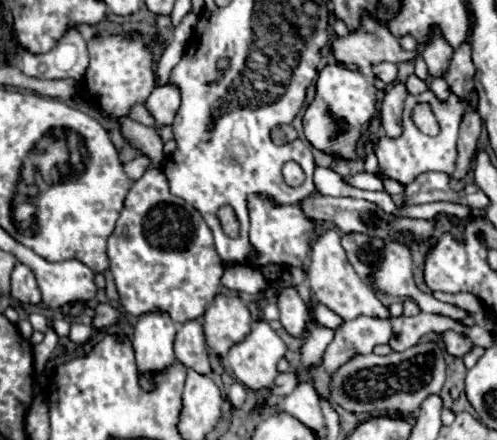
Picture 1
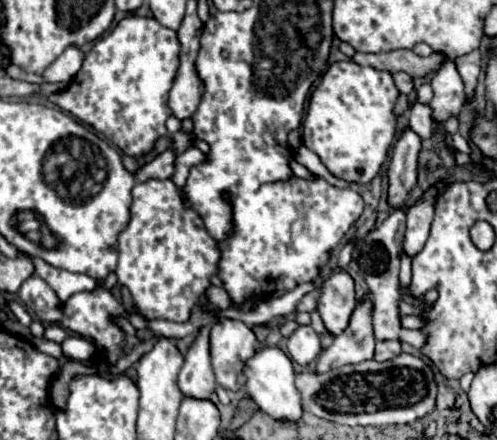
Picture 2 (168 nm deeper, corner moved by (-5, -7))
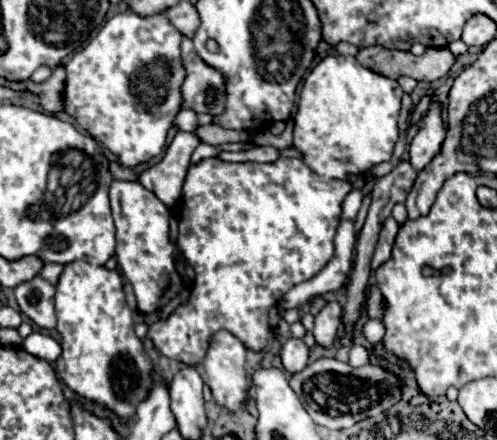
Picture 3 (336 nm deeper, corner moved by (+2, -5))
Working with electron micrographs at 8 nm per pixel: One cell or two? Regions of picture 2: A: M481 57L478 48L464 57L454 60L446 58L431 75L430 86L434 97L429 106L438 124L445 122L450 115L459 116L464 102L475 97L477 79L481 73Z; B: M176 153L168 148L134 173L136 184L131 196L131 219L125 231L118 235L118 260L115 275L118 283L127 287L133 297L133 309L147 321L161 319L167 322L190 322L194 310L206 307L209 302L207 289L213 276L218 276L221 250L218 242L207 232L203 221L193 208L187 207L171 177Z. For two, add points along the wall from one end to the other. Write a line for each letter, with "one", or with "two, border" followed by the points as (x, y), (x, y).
A: two, border (454, 60), (456, 71), (462, 80), (463, 98), (465, 100)
B: two, border (170, 178), (149, 178), (136, 182)

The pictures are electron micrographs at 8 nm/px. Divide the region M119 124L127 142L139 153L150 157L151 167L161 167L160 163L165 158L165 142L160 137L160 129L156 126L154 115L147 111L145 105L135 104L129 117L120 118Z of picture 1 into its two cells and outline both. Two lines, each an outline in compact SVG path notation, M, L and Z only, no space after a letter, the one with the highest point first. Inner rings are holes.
M135 104L130 111L129 117L146 126L156 126L154 115L147 111L145 105Z
M130 117L119 119L121 132L131 146L139 153L147 154L152 162L151 167L161 167L161 161L165 158L164 141L160 137L160 129L157 126L146 126L132 120Z

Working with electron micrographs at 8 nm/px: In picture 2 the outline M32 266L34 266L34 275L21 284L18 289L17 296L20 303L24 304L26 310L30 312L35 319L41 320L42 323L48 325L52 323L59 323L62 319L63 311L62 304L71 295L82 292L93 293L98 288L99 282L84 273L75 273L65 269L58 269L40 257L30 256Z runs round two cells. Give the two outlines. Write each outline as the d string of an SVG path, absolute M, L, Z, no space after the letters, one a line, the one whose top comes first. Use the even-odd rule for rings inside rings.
M30 256L34 274L43 279L51 290L55 291L56 298L64 304L71 295L82 292L93 293L99 282L84 273L75 273L65 269L58 269L40 257Z
M39 276L28 277L18 289L17 296L26 310L42 323L57 324L62 319L62 303L56 298L55 291Z

